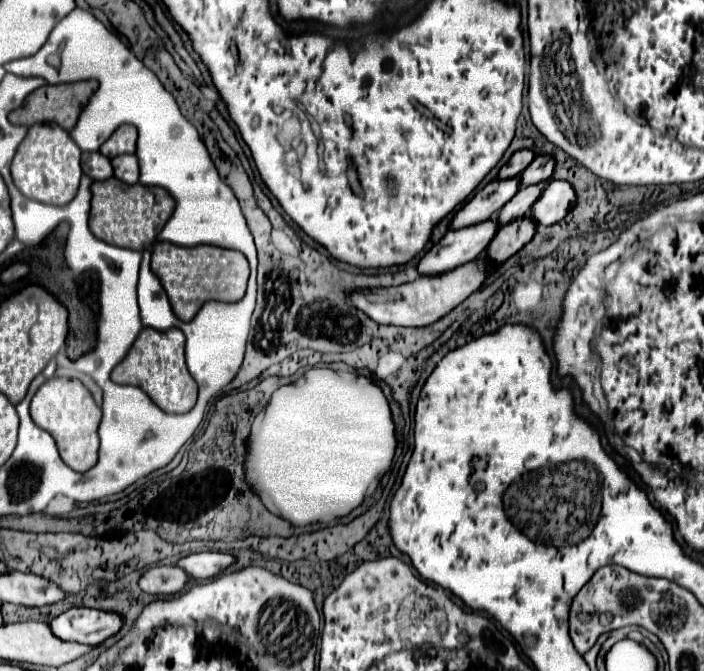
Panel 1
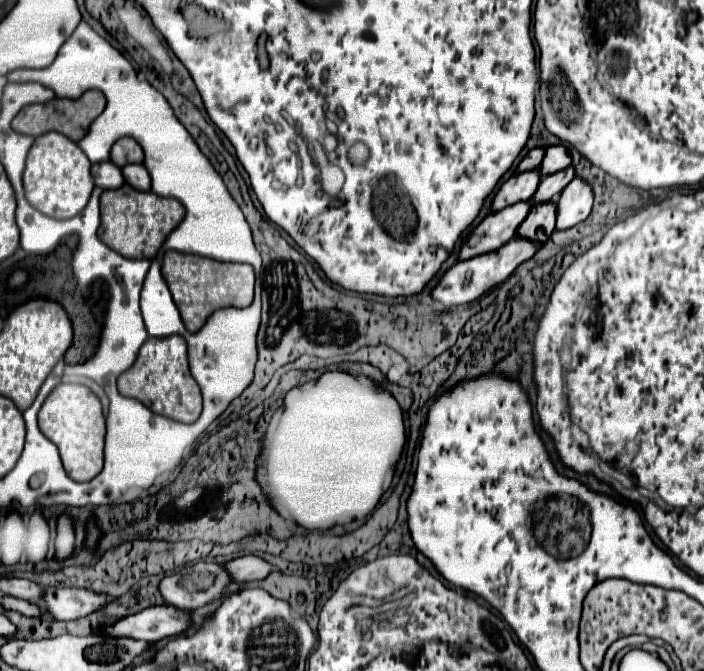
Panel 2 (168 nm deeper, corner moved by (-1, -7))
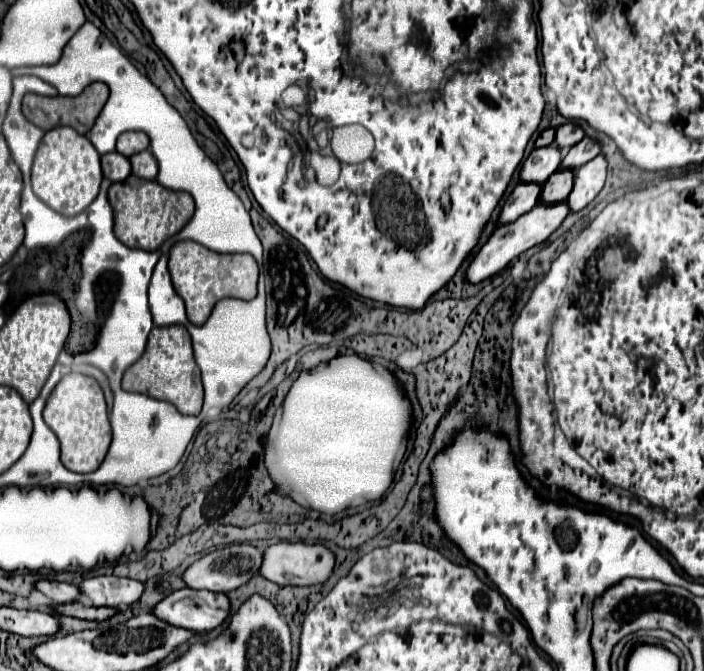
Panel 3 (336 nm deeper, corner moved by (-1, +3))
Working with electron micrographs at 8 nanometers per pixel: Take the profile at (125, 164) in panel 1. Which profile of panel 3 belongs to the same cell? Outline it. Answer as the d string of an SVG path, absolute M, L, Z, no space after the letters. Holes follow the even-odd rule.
M149 150L133 154L131 166L133 166L133 174L139 176L139 178L145 178L145 180L155 180L155 176L159 172L159 164Z

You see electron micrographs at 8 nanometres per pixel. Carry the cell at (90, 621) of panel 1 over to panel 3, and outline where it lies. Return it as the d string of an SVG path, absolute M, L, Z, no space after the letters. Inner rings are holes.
M183 588L161 600L153 614L165 622L195 632L215 630L229 616L231 602L223 592Z

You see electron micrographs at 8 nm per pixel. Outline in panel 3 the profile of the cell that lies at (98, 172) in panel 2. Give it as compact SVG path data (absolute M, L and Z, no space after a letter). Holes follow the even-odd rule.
M119 152L105 154L101 158L101 166L103 166L105 178L109 178L111 182L121 182L121 180L125 180L131 174L131 162L129 162L129 158L125 158Z

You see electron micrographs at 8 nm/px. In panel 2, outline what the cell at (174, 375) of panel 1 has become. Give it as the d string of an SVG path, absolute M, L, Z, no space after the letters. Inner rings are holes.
M183 336L147 338L135 364L119 376L117 388L123 396L143 402L151 412L177 422L195 422L201 414L201 392L187 366L187 344Z

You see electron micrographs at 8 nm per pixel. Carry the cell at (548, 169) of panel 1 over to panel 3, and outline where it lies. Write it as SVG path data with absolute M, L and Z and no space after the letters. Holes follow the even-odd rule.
M569 122L569 124L563 124L563 126L557 128L555 144L557 144L559 148L571 148L571 146L575 146L583 136L585 136L583 128Z

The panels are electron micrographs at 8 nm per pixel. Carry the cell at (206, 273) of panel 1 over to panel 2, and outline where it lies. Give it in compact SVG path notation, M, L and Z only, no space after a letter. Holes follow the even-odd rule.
M165 252L161 274L171 290L173 302L177 304L183 324L189 332L197 332L211 312L225 308L225 306L237 306L245 308L253 302L253 268L249 264L231 264L231 262L217 262L205 256L195 254L181 254L181 252Z

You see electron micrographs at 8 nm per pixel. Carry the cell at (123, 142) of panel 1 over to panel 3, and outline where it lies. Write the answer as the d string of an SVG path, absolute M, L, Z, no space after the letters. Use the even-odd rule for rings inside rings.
M123 132L117 140L117 152L123 156L133 156L149 148L149 136L145 132Z

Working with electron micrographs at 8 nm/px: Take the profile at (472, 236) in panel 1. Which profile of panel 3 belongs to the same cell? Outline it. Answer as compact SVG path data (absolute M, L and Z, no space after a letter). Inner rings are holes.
M521 182L513 190L509 200L505 202L499 224L507 224L507 222L513 222L519 216L523 216L527 210L531 210L539 202L539 196L541 196L541 184L537 184L537 182Z

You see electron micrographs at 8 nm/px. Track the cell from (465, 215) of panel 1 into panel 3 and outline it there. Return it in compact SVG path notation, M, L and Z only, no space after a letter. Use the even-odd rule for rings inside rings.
M551 144L545 148L535 148L521 168L521 182L539 182L543 184L559 166L561 166L561 150Z

